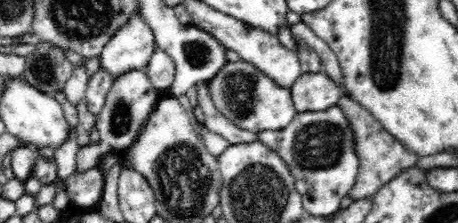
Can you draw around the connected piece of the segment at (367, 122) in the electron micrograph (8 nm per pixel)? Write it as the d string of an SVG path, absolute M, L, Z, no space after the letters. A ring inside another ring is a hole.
M343 94L338 101L343 108L343 112L349 116L351 126L355 130L355 148L361 158L361 167L353 185L349 191L349 196L354 200L372 196L382 185L395 179L397 175L409 167L414 167L417 156L408 149L405 149L397 139L395 139L386 129L377 121L372 113L361 107L356 101Z

